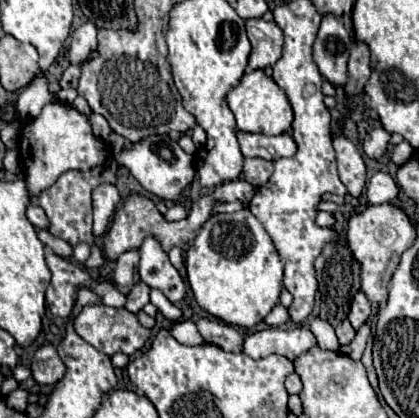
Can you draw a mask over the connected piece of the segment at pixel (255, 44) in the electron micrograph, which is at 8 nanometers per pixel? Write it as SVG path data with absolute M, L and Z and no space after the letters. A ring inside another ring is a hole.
M262 18L246 20L246 32L252 42L252 54L250 54L250 68L266 68L274 66L282 56L282 44L284 34L274 22L266 22Z

